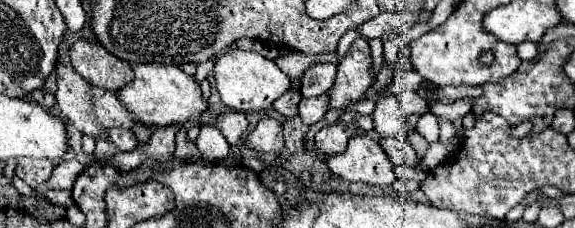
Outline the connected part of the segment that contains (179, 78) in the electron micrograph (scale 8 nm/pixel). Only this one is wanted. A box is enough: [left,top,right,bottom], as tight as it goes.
[118,64,208,126]

